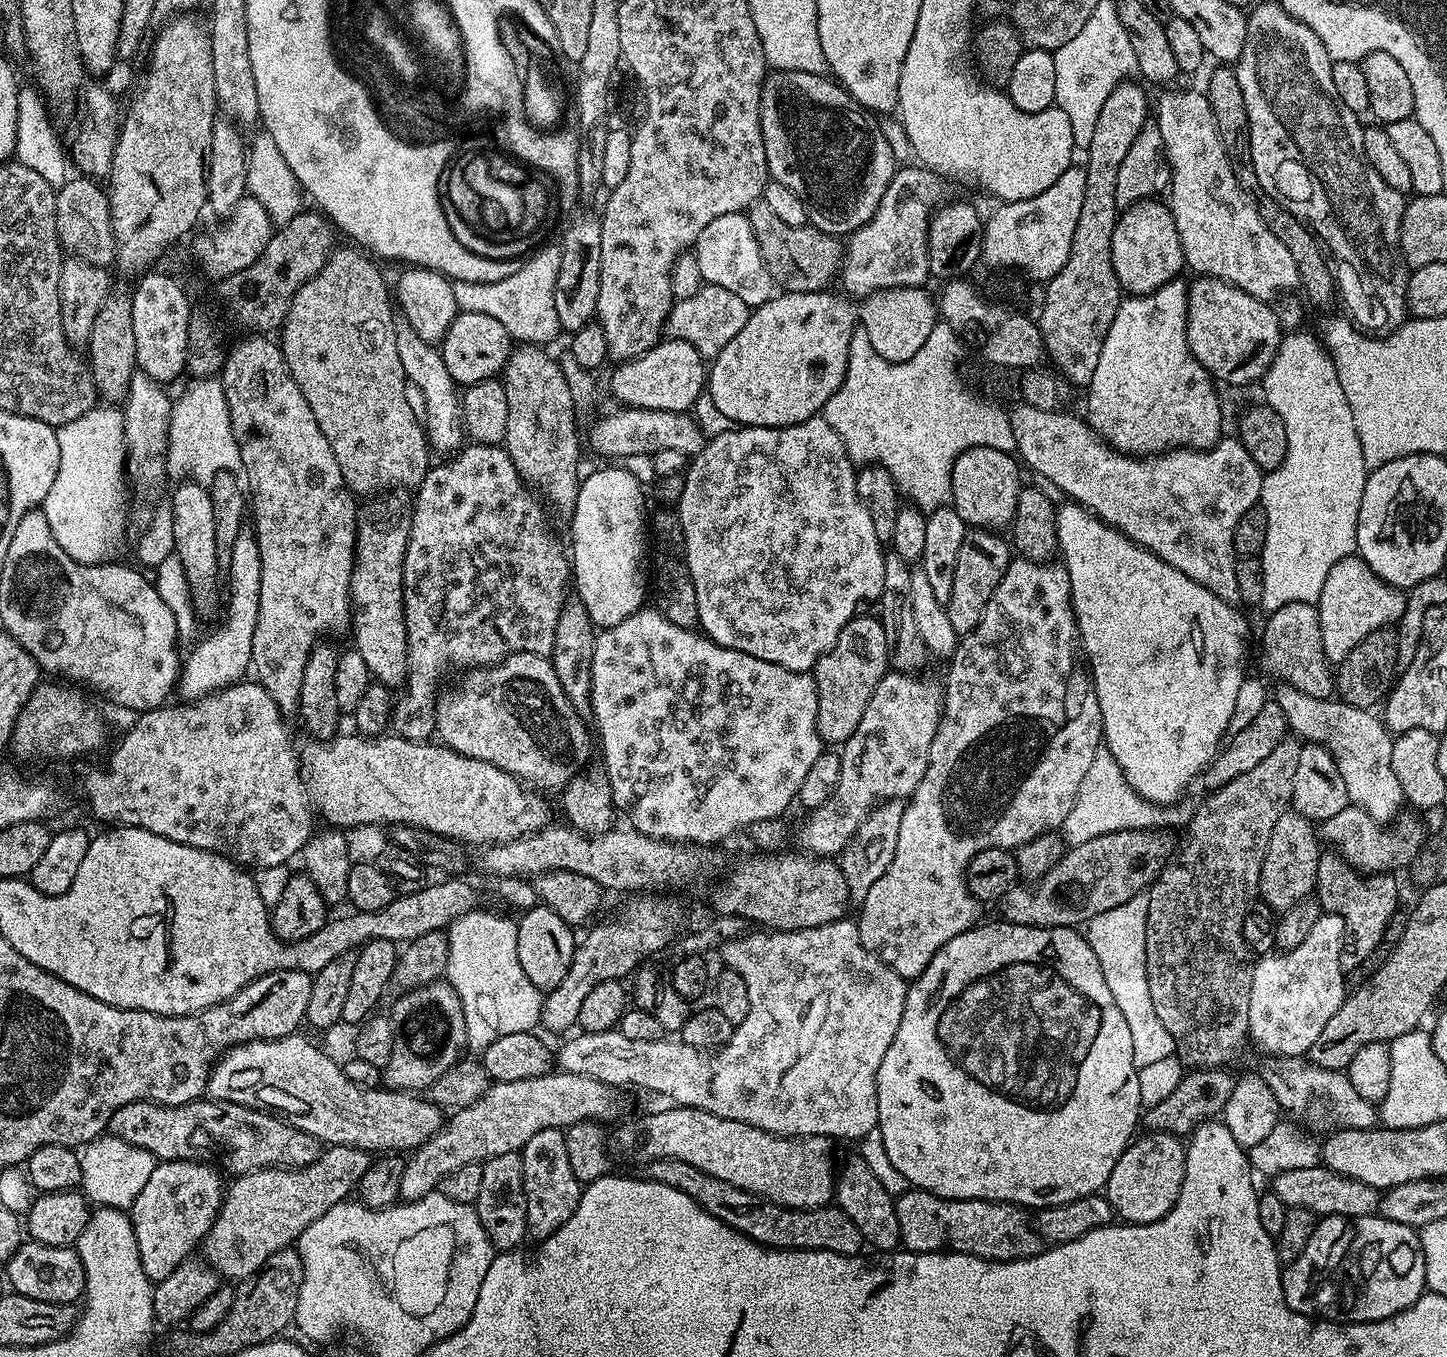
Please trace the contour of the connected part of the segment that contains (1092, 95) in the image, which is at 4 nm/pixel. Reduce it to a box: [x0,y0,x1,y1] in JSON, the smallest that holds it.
[1053,24,1137,150]

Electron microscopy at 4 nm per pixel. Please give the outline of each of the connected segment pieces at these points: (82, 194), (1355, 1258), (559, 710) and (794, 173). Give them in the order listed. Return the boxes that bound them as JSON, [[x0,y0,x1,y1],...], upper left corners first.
[[56,178,116,266],[1282,1214,1426,1324],[435,652,594,793],[760,70,898,238]]

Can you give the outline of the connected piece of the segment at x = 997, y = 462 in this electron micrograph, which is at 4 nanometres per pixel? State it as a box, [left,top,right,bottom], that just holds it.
[950,446,1022,530]

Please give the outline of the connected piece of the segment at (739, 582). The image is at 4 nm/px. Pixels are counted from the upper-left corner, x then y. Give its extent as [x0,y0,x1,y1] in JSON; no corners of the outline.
[678,415,886,673]

